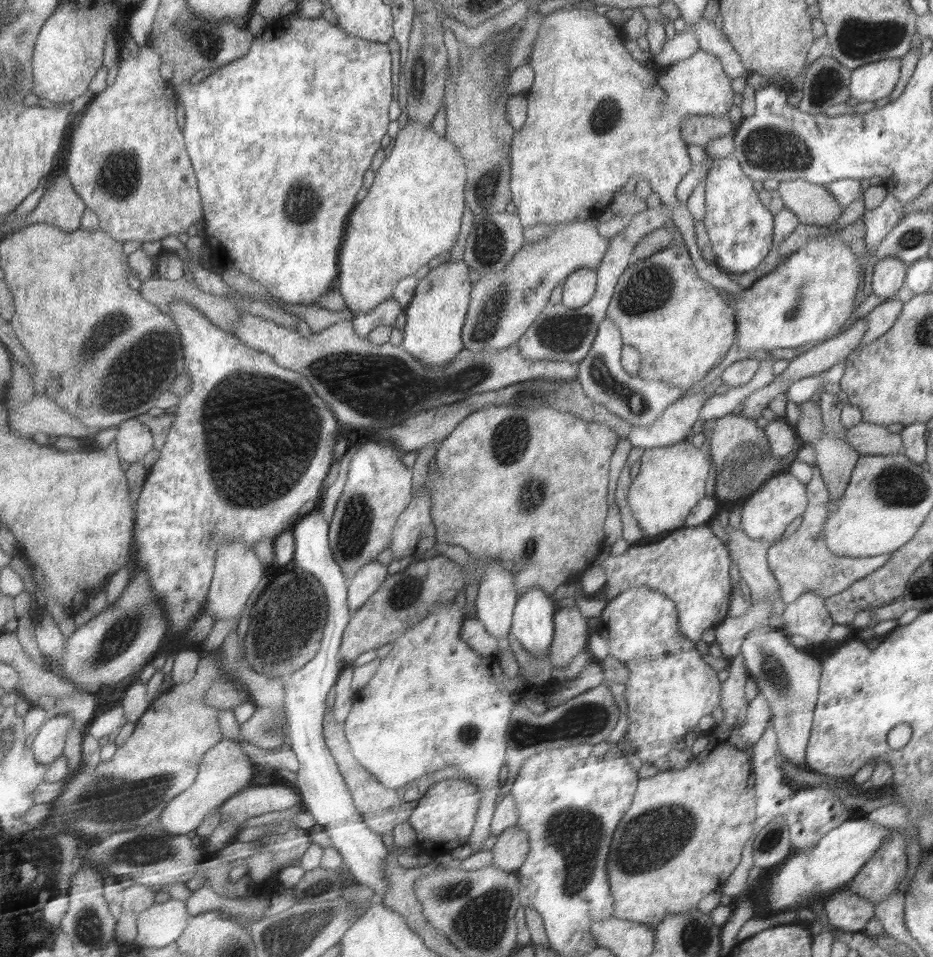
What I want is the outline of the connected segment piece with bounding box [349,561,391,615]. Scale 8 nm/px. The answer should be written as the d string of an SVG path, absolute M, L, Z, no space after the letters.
M376 561L350 580L349 603L354 615L382 588L390 575L389 567Z

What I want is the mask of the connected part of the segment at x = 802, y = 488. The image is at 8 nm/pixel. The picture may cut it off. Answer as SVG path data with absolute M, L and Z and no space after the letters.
M778 472L750 496L744 503L741 512L741 527L750 539L757 541L774 541L788 528L788 525L798 516L802 516L807 509L807 486L799 482L792 473Z

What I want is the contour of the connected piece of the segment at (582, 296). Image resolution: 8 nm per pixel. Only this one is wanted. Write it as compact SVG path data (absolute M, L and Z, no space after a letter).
M582 268L571 274L564 283L564 304L570 308L584 308L592 302L598 290L598 272L592 268Z

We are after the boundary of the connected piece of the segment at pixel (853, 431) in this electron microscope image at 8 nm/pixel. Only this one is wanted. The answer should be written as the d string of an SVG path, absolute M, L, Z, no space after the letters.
M867 422L847 429L845 440L861 455L900 454L903 446L900 434L892 434L886 425Z

